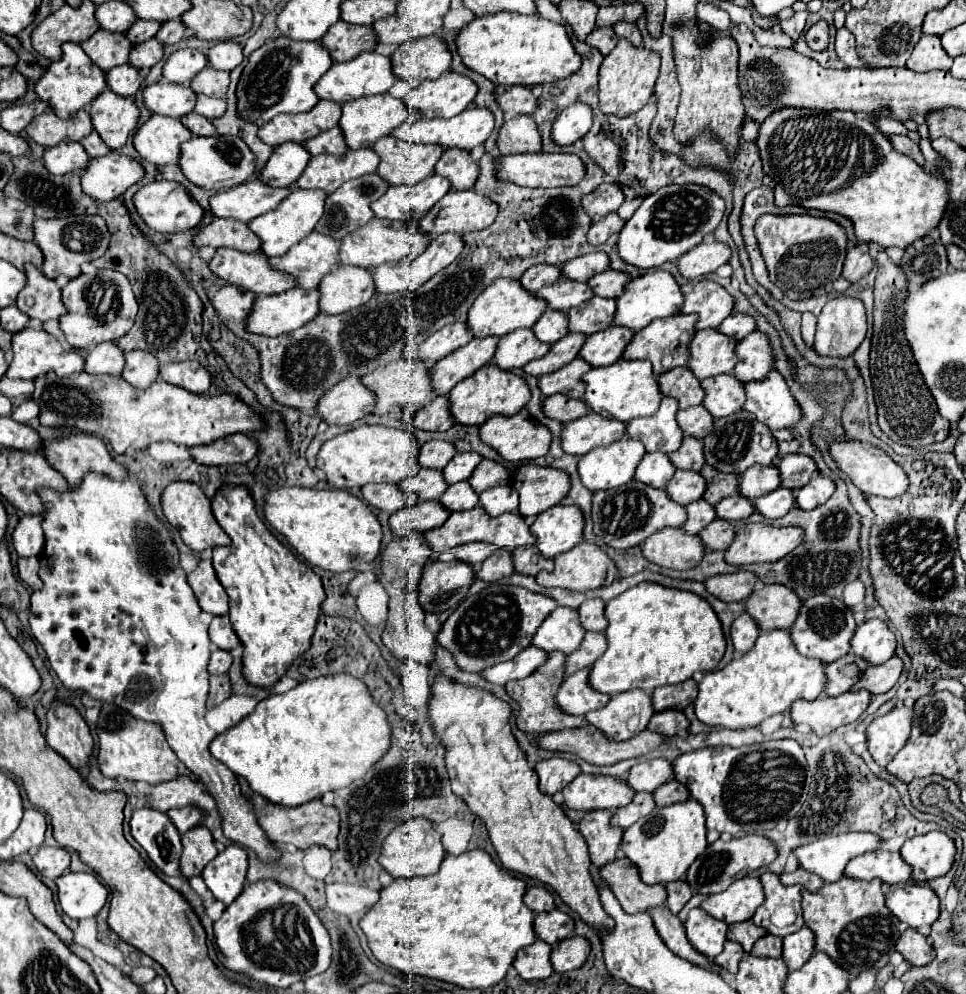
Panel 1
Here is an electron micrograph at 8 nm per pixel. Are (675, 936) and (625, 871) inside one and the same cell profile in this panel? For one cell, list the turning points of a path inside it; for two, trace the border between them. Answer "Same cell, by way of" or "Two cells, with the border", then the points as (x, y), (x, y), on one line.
Two cells, with the border (647, 914), (648, 911), (651, 910), (651, 908), (663, 907), (664, 905), (666, 905)

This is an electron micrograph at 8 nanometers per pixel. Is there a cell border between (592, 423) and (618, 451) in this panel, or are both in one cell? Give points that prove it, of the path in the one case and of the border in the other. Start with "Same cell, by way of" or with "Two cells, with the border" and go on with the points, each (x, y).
Two cells, with the border (580, 457), (583, 457), (587, 452), (591, 452), (595, 448), (609, 446), (613, 442), (618, 442), (626, 435)

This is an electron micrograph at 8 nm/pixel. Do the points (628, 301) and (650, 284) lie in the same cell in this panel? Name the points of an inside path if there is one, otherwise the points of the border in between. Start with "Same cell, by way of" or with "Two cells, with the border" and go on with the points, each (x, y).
Same cell, by way of (649, 293)

